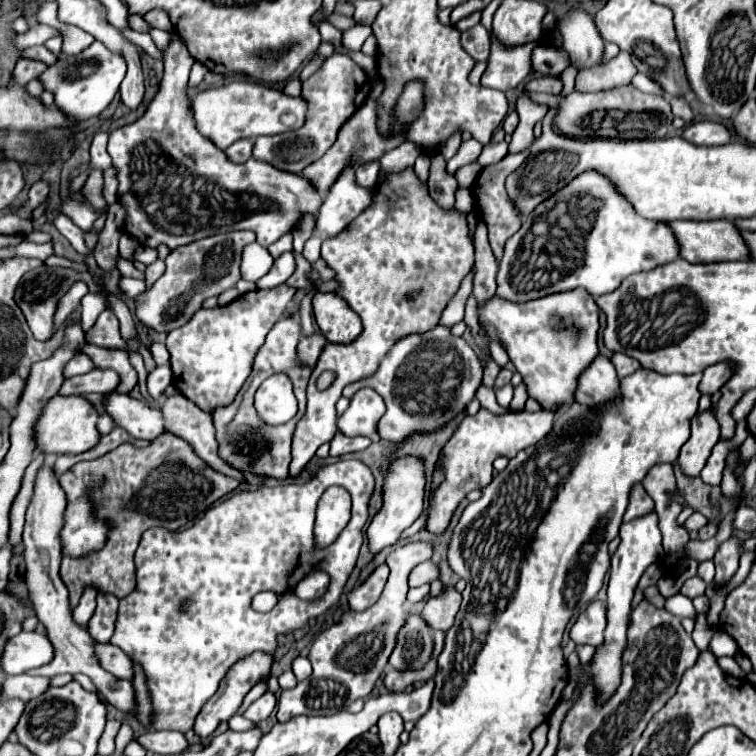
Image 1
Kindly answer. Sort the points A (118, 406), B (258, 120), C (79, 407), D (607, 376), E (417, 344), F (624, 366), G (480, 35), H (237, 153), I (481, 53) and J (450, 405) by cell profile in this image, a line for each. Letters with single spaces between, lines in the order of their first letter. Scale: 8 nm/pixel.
A
B
C
D
E J
F
G I
H

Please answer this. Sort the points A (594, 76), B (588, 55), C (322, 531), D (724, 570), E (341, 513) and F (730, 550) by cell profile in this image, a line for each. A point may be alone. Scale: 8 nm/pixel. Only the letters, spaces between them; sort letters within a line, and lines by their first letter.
A
B
C E
D F

